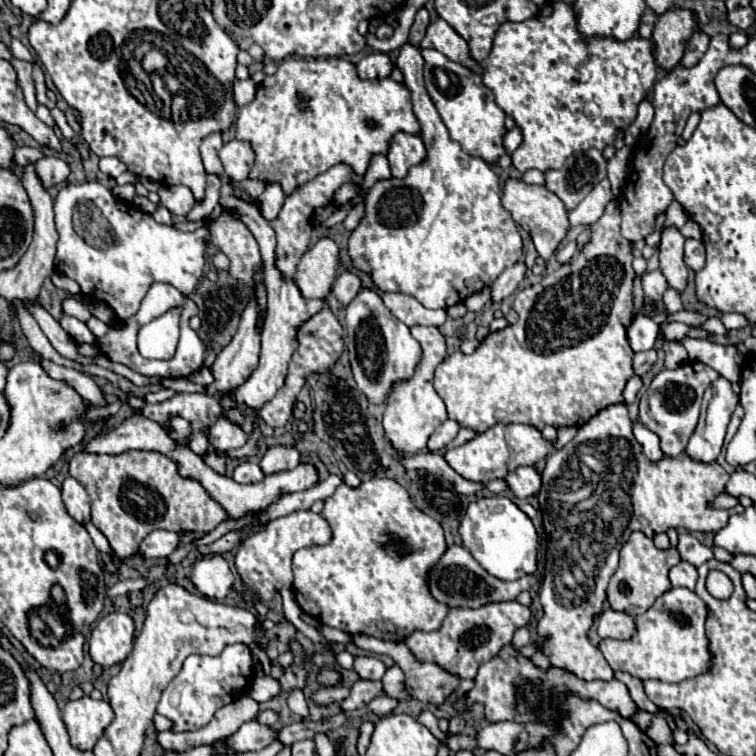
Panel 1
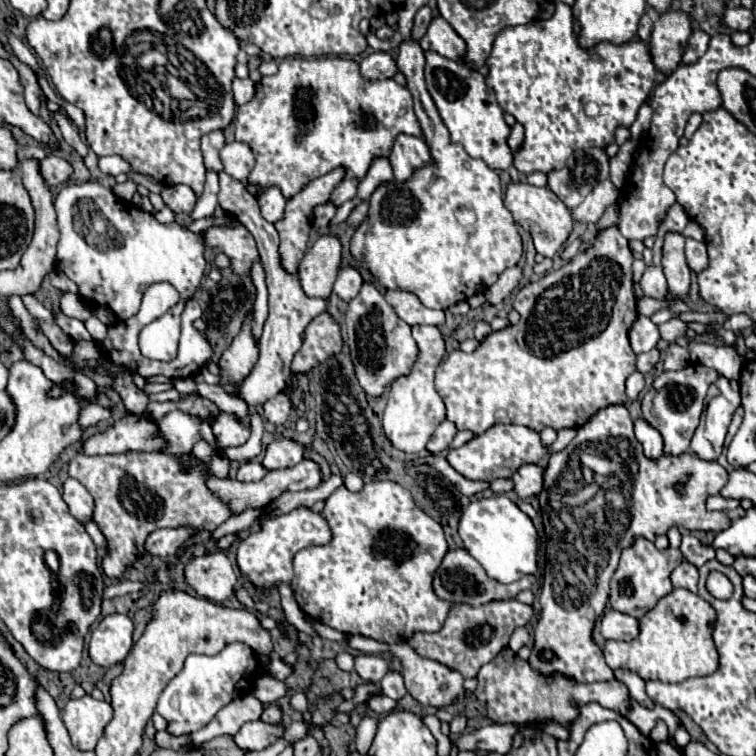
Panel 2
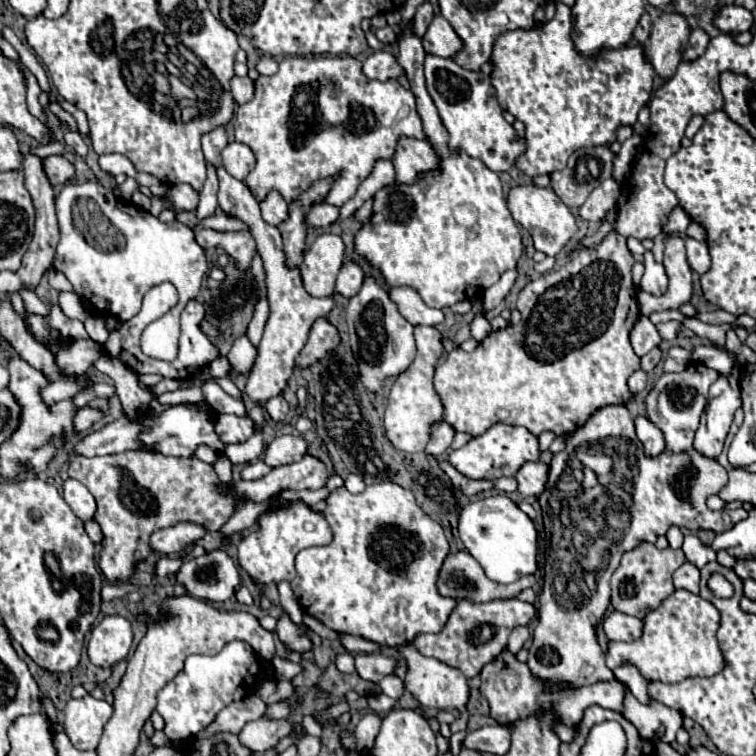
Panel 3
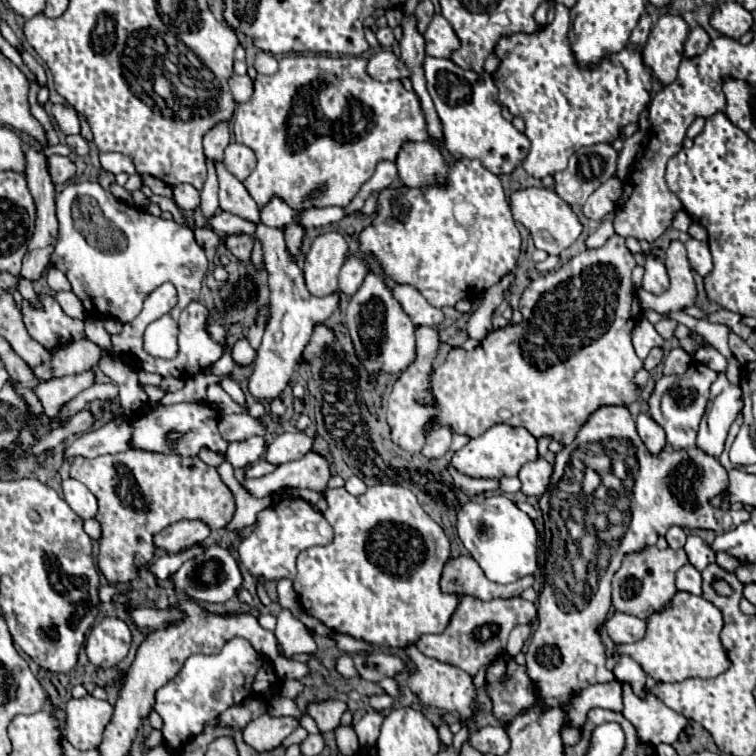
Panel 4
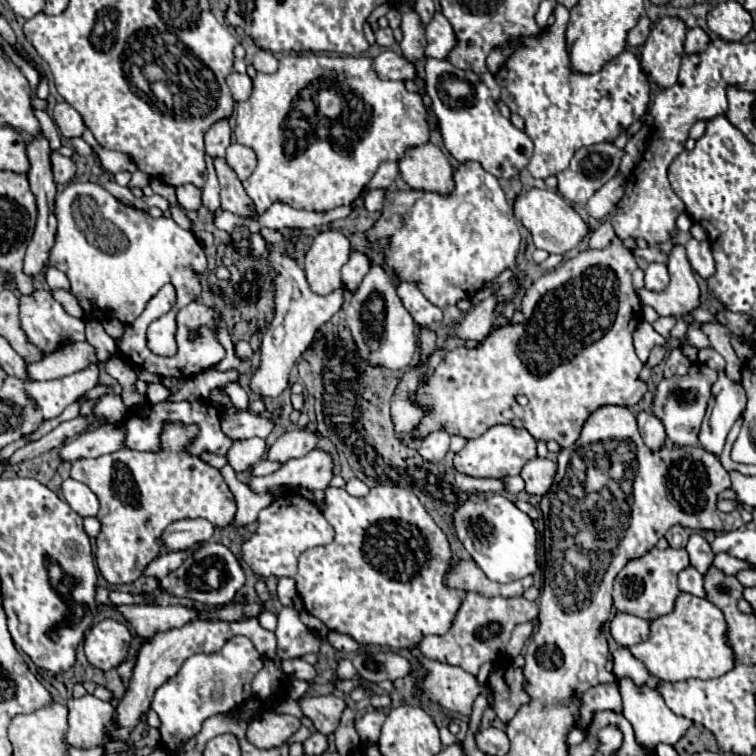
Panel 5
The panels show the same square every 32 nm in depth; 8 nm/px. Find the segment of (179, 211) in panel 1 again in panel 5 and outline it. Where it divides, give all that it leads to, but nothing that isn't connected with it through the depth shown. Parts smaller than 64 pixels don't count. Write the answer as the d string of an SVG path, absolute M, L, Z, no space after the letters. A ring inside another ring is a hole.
M194 184L178 186L176 196L178 196L178 202L184 210L198 210L202 206L202 190L196 188Z

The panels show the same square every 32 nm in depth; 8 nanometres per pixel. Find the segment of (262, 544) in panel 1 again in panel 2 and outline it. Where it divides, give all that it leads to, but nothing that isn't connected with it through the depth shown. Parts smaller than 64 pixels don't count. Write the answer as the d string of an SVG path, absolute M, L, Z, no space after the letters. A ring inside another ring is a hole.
M298 506L288 514L262 516L260 526L262 526L262 530L250 532L240 542L236 562L238 562L238 568L250 578L250 582L254 586L266 588L266 590L272 584L278 586L282 582L286 582L286 584L292 582L292 578L294 578L292 560L298 550L316 546L316 544L328 544L332 540L332 532L330 532L330 526L324 520L324 516L312 512L310 508L304 508L304 506Z

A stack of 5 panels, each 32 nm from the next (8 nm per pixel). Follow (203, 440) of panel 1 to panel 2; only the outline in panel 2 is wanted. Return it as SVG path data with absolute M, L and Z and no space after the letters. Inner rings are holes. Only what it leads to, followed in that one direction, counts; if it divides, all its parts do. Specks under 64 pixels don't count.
M198 442L198 446L194 446L194 456L202 462L210 462L214 456L214 450L206 442Z

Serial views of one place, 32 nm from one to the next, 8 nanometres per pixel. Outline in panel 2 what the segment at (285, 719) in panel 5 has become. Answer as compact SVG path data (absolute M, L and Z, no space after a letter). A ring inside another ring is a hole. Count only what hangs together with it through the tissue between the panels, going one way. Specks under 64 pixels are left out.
M254 720L254 722L246 722L234 738L242 750L264 750L272 746L278 738L282 738L284 732L286 726L282 722L268 724L262 720Z

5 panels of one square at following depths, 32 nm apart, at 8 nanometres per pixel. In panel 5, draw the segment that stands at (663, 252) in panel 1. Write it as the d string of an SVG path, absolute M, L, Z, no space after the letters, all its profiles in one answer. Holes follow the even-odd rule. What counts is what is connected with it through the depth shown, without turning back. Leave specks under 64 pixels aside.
M684 246L670 250L668 258L670 284L662 292L638 290L642 304L650 304L660 316L684 318L700 308L700 288L694 278L694 270L686 258Z

